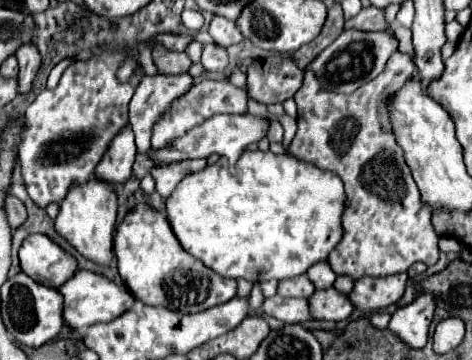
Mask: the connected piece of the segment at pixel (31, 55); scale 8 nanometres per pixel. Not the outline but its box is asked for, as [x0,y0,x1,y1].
[17,43,41,93]

